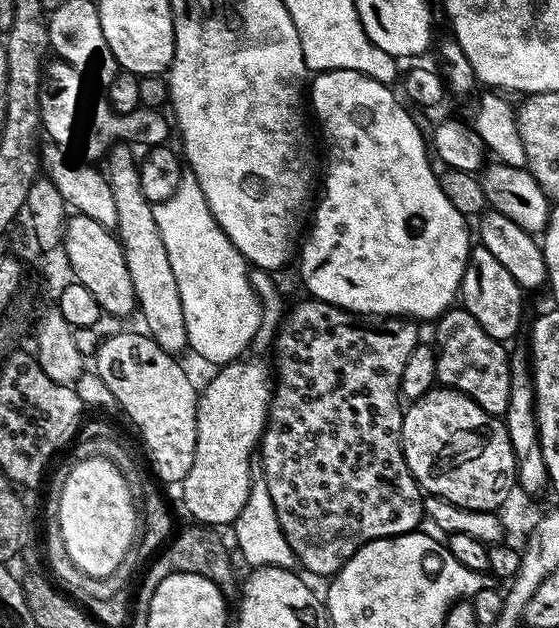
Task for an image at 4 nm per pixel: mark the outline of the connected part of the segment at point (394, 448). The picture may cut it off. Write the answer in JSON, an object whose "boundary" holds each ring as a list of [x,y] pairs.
{"boundary":[[[303,297],[295,308],[284,314],[279,329],[273,340],[275,363],[273,362],[273,390],[271,392],[271,405],[267,408],[267,425],[263,429],[261,440],[261,462],[263,476],[269,489],[269,497],[273,501],[273,509],[277,513],[277,521],[293,549],[298,566],[308,576],[327,575],[333,577],[369,541],[374,539],[388,539],[394,535],[408,535],[424,522],[423,514],[424,496],[421,488],[411,475],[409,465],[403,456],[403,412],[399,407],[401,396],[399,394],[399,378],[405,373],[405,361],[409,361],[409,353],[420,346],[418,322],[402,317],[368,317],[357,315],[354,311],[346,311],[337,305],[329,305],[320,299]]]}

